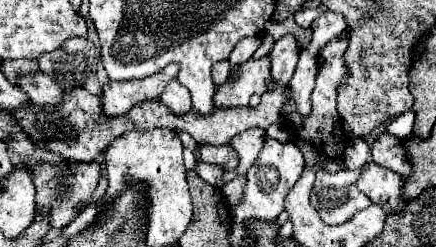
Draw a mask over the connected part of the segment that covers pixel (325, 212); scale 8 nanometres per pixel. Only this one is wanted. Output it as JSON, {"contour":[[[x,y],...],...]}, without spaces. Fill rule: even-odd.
{"contour":[[[363,166],[363,168],[357,168],[357,170],[347,170],[347,168],[345,168],[345,170],[339,170],[339,172],[335,172],[335,174],[320,169],[321,168],[314,167],[316,180],[315,186],[313,186],[313,190],[311,190],[311,204],[313,204],[313,208],[319,212],[319,216],[321,216],[321,220],[323,220],[325,224],[343,224],[343,222],[351,220],[351,218],[355,216],[355,212],[365,210],[367,206],[373,204],[373,202],[371,202],[363,192],[359,192],[357,186],[355,186],[355,182],[357,182],[359,174],[365,170],[365,166]]]}

